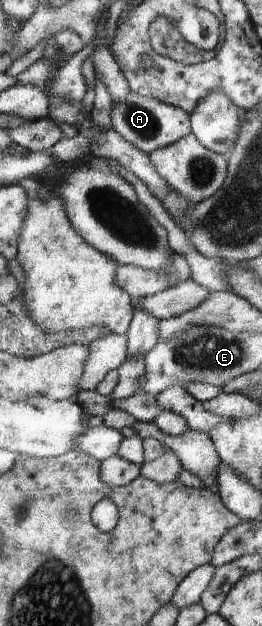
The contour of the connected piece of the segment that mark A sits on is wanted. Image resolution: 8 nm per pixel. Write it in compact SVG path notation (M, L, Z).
M133 90L130 91L126 100L114 102L112 127L121 134L121 137L148 154L152 154L159 148L181 142L193 130L190 115L184 109L160 99L139 95Z

